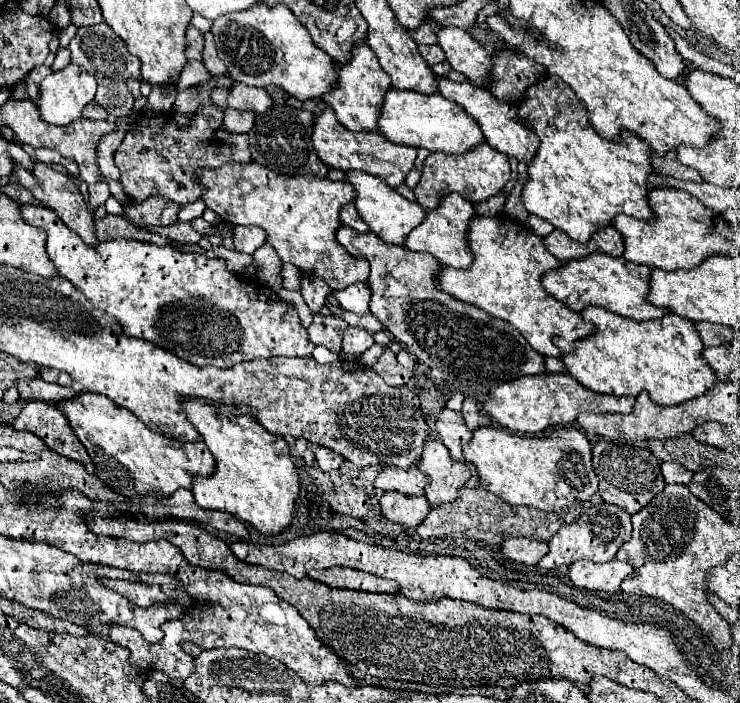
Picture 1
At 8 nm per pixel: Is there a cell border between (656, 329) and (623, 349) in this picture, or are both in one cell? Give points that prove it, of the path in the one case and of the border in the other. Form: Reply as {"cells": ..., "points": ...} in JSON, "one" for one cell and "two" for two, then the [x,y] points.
{"cells":"one","points":[[646,336],[628,346]]}

